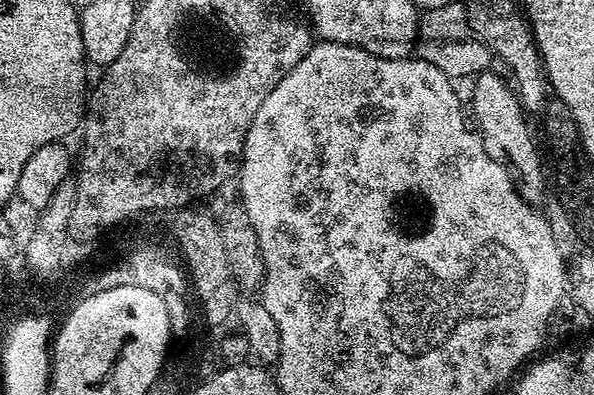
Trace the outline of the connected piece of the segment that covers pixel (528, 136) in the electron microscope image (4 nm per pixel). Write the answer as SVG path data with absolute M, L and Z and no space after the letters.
M482 72L474 78L475 86L471 89L471 105L469 101L469 113L473 118L474 128L483 141L485 151L489 151L489 159L493 159L493 163L501 163L517 195L521 195L521 199L525 199L533 206L542 206L549 193L548 177L544 173L545 161L541 156L536 134L535 137L531 134L519 95L509 84L508 78L498 77L493 72Z

